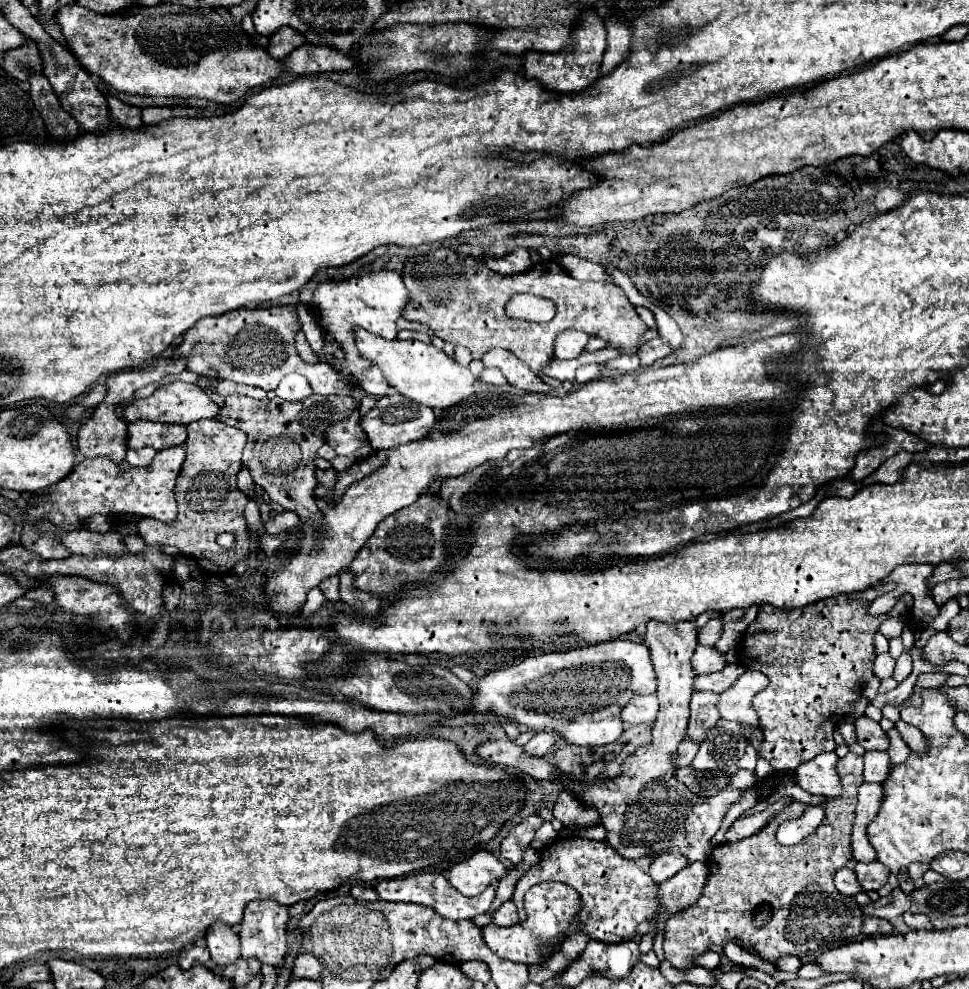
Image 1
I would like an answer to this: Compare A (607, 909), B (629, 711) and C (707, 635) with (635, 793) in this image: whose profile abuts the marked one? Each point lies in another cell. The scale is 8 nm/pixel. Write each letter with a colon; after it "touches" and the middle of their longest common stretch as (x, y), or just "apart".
A: touches (624, 856)
B: touches (657, 711)
C: touches (697, 636)

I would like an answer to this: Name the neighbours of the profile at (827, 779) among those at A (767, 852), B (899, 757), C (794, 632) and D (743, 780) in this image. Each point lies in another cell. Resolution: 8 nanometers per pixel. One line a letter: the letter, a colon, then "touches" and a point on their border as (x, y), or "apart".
A: touches (838, 779)
B: apart
C: touches (813, 758)
D: apart

